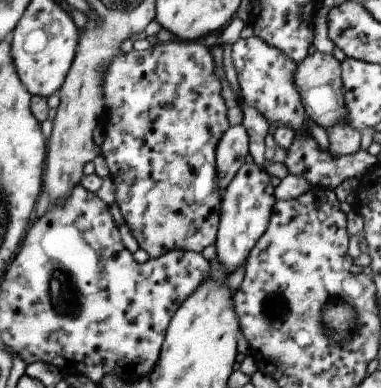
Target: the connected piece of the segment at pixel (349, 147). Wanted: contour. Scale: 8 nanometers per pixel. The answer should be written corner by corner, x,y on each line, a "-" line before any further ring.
316,51
309,54
302,62
297,63
295,70
294,82
299,90
301,99
308,118
311,118
318,126
322,126
329,137
329,151
334,155
349,155
360,150
362,142
362,132
354,130
347,121
347,106
345,103
345,94
343,93
343,84
341,77
341,62
336,60
332,53
322,53

